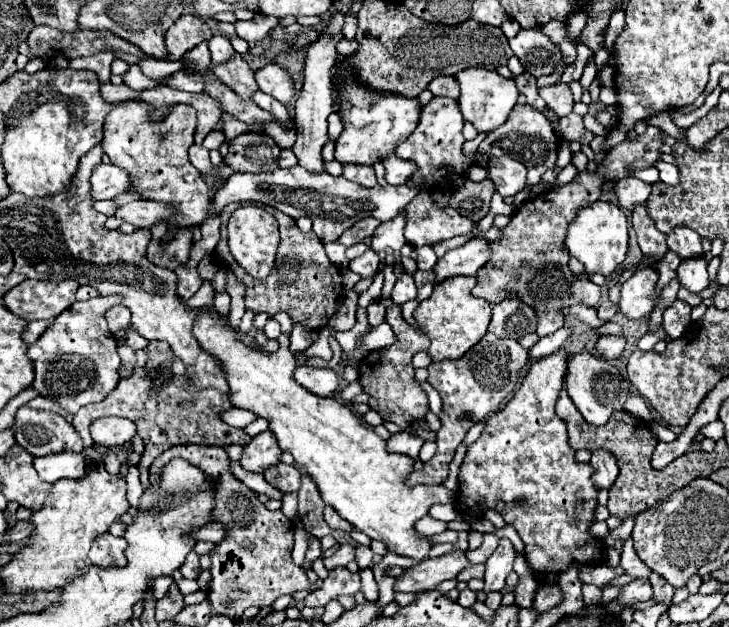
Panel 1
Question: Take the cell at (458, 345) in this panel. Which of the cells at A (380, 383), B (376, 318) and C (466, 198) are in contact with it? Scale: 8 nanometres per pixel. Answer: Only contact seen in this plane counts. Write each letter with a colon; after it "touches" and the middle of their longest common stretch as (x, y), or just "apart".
A: touches (428, 338)
B: apart
C: apart

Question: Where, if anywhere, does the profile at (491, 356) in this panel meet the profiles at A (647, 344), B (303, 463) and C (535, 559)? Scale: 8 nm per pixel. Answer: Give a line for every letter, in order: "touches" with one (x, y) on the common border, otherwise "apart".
A: apart
B: touches (420, 483)
C: touches (505, 405)

